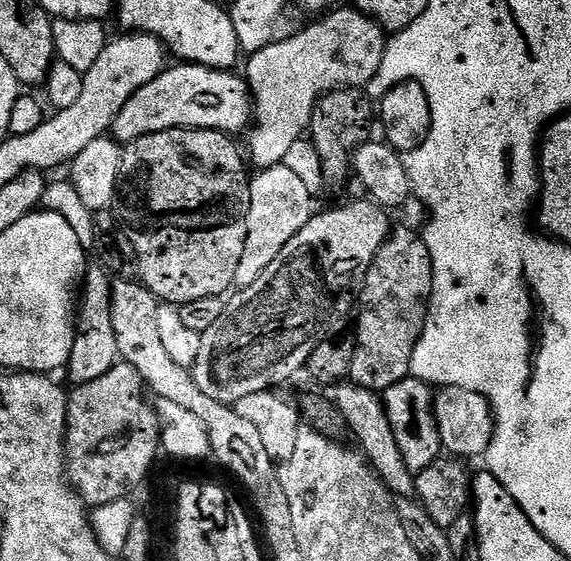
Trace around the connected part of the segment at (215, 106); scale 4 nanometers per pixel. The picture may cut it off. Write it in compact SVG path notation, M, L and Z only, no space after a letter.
M185 62L175 63L167 67L148 86L140 86L128 102L124 102L124 110L114 120L112 129L113 139L119 145L125 146L136 142L150 134L160 134L161 132L176 132L179 130L197 130L206 128L209 132L224 132L235 134L234 132L245 133L252 124L252 99L247 82L241 75L233 76L235 73L230 70L219 70L216 68L204 68L199 64L187 64Z

